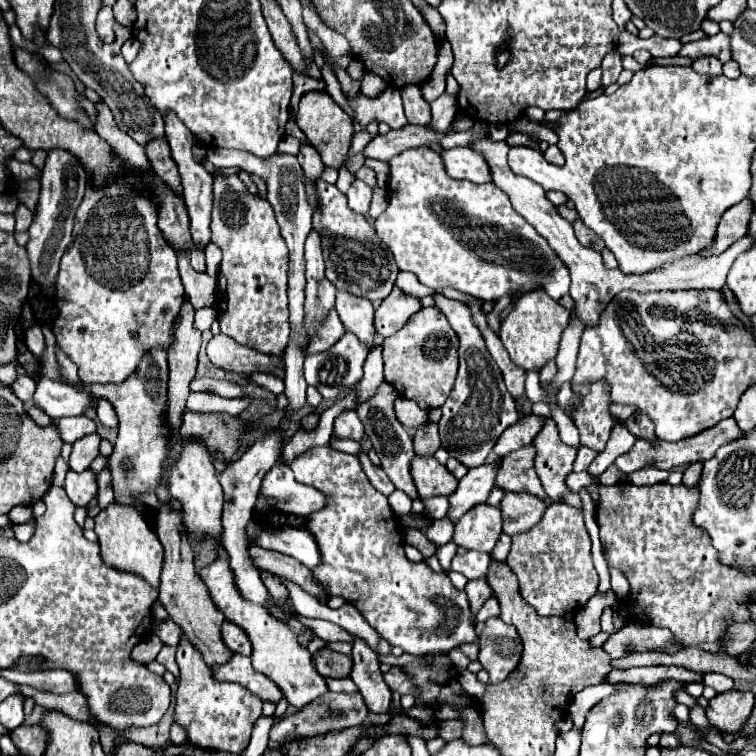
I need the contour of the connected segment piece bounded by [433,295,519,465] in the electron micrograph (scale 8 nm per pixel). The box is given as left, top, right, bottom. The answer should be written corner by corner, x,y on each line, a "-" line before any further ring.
433,295
437,309
449,319
451,327
459,337
459,373
451,391
451,397
445,401
443,417
439,421
439,437
441,445
449,451
451,457
461,461
463,465
483,465
487,453
497,443
499,435
513,425
519,415
515,409
515,399
507,393
501,371
489,351
485,349
485,341
471,319
469,307
465,303
445,299
443,295

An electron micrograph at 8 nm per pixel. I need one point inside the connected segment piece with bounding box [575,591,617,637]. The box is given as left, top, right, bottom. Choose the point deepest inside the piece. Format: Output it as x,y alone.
587,619

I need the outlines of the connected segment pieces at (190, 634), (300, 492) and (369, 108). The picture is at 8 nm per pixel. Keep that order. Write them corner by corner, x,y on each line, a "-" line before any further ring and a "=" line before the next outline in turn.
163,473
161,485
157,489
159,501
165,505
159,509
157,519
155,519
155,533
163,543
165,549
165,561
163,561
163,571
161,571
161,583
159,583
159,601
165,605
169,617
183,629
187,639
203,653
203,659
207,665
223,665
229,657
233,657
233,651
223,645
221,639
221,623
225,621
225,615
213,605
213,599
209,597
209,589
205,589
205,583
201,577
197,577
193,569
193,549
185,531
185,525
181,521
181,511
171,509
167,503
171,501
171,493
165,481
167,473
=
275,465
263,477
259,497
265,497
269,503
273,503
275,499
277,511
299,517
307,517
309,513
325,507
325,495
315,487
295,481
287,465
=
385,89
379,97
371,99
371,97
359,97
359,101
349,101
349,105
355,109
357,113
357,121
367,127
373,119
377,119
379,123
385,121
391,129
403,129
403,125
407,123
407,117
403,113
403,105
401,105
401,95
399,89

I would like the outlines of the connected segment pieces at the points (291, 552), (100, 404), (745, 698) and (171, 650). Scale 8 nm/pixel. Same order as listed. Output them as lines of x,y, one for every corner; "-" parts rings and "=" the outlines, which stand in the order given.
289,525
281,529
261,529
261,533
255,535
251,543
263,549
271,549
271,551
295,557
299,563
303,563
309,569
321,563
315,537
307,529
297,529
=
97,399
97,417
103,425
107,427
117,427
117,415
115,415
115,409
109,401
105,399
=
727,691
727,693
717,693
705,713
707,713
707,719
713,727
717,727
719,731
723,733
737,733
751,709
753,709
753,703
755,703
755,695
753,693
743,693
743,691
=
163,645
163,649
161,649
159,655
157,655
157,661
163,663
163,665
167,667
167,671
171,671
175,677
179,675
179,671
177,671
177,663
175,663
175,647

